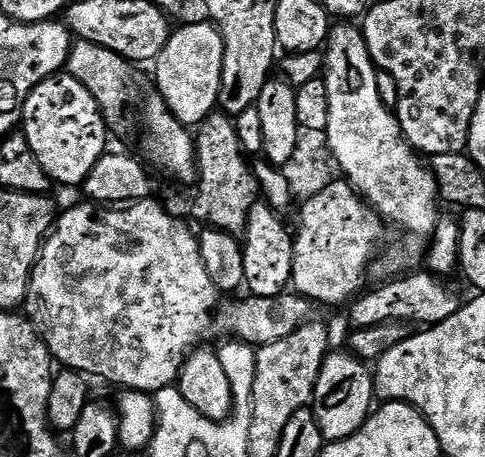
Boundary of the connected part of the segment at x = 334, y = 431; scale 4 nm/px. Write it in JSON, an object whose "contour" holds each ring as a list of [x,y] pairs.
{"contour":[[[331,351],[322,364],[312,401],[312,411],[322,431],[323,441],[343,440],[356,434],[370,415],[375,400],[371,369],[357,356],[351,356],[349,351]]]}

